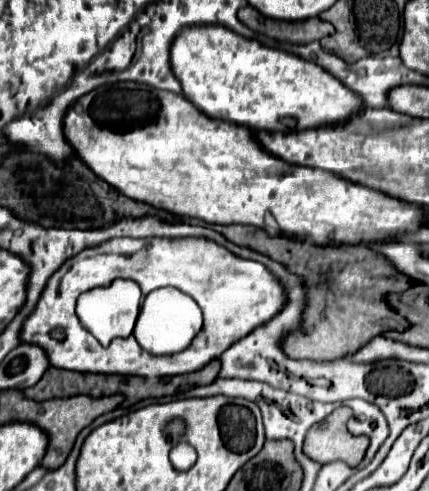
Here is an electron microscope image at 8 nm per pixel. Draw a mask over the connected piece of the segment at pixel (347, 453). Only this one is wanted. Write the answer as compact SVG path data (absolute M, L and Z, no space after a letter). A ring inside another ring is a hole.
M347 406L331 412L321 424L309 428L303 444L303 454L319 464L341 460L355 468L369 446L367 436L353 436L347 432L347 420L351 412Z

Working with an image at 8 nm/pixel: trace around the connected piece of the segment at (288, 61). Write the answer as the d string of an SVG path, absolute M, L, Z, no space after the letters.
M225 26L183 28L171 44L169 62L173 76L183 88L185 98L193 100L197 108L201 108L207 116L217 116L221 120L229 120L251 130L279 130L279 120L287 116L297 120L297 128L317 128L323 124L345 120L345 116L349 118L353 112L359 112L363 108L361 100L319 64L307 62L295 54L277 48L267 48L257 40L243 38L227 30Z

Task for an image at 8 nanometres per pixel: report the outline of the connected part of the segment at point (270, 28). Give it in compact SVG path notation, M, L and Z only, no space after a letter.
M245 6L239 10L239 20L253 32L259 32L277 40L295 42L295 44L309 44L313 40L321 40L323 36L331 36L335 32L335 28L329 22L323 22L319 18L301 20L301 22L281 22L281 20L271 20L261 16L251 6Z

